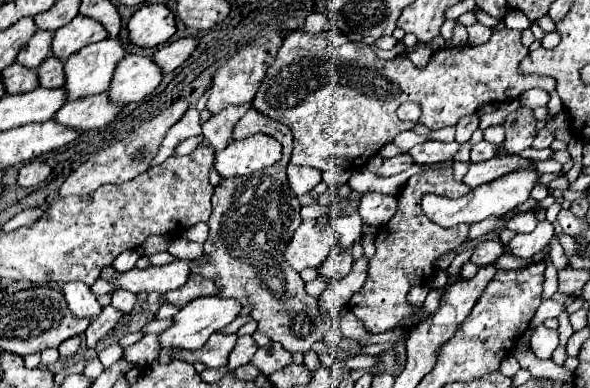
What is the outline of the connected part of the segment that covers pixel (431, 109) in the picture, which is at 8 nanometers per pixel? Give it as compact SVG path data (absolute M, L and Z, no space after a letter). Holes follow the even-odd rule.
M331 28L331 30L321 32L321 34L307 34L307 32L295 30L295 32L289 32L287 38L283 40L283 46L279 48L279 54L277 54L275 62L269 66L269 70L267 70L267 74L265 74L265 78L263 78L263 82L261 82L261 86L259 86L259 90L257 90L257 94L255 94L255 98L253 98L253 108L255 108L257 112L269 116L271 120L279 120L279 122L283 122L283 124L287 124L287 126L291 128L291 132L293 132L293 156L291 156L291 162L293 162L293 164L297 164L297 166L313 166L313 168L317 168L317 170L321 170L321 172L327 172L327 170L359 170L359 168L363 168L363 166L369 162L369 158L375 156L375 154L379 152L381 146L393 142L393 138L395 138L399 132L411 130L411 128L413 128L411 122L401 122L401 120L397 118L397 114L395 114L397 108L399 108L403 102L407 102L407 100L419 102L419 104L423 106L423 118L421 118L421 120L423 120L423 124L425 124L429 130L439 130L439 128L445 128L445 126L455 126L455 124L459 122L461 116L473 114L483 102L507 102L507 100L515 100L517 96L521 96L523 92L527 92L527 90L531 90L531 88L542 88L547 93L551 93L556 89L556 81L551 77L530 74L524 75L519 71L519 64L521 64L521 60L529 54L529 50L527 50L525 46L521 46L521 32L509 28L503 28L503 30L499 30L499 32L493 32L491 40L489 40L487 44L483 44L483 46L443 48L443 50L439 50L439 52L433 54L431 62L429 62L427 68L423 68L423 70L415 68L413 62L411 62L405 54L393 58L391 62L385 62L385 64L383 64L383 62L379 62L379 60L375 58L375 54L373 54L373 50L371 50L369 46L363 46L363 48L359 48L359 46L361 46L361 44L347 40L347 36L341 34L337 28ZM367 56L371 56L373 64L377 64L375 68L367 64L367 60L369 60Z

